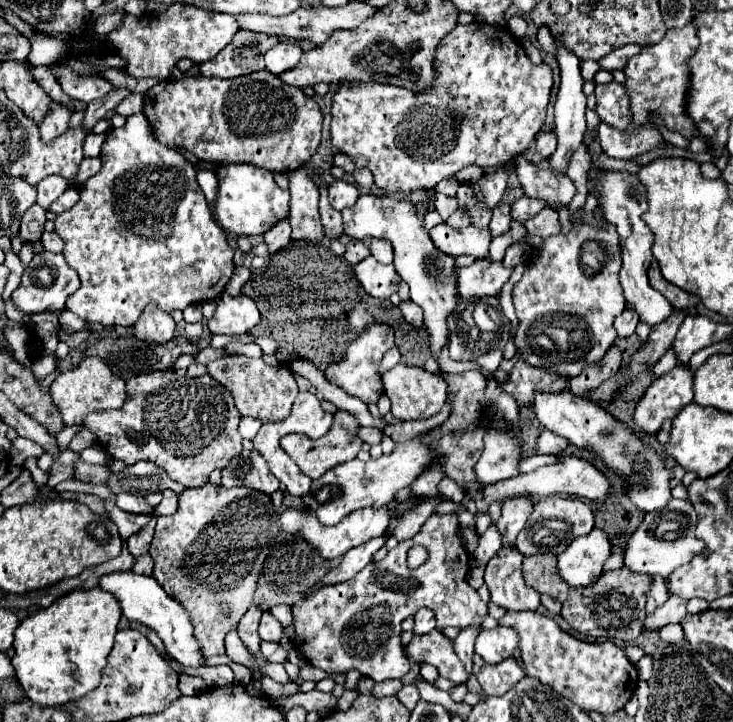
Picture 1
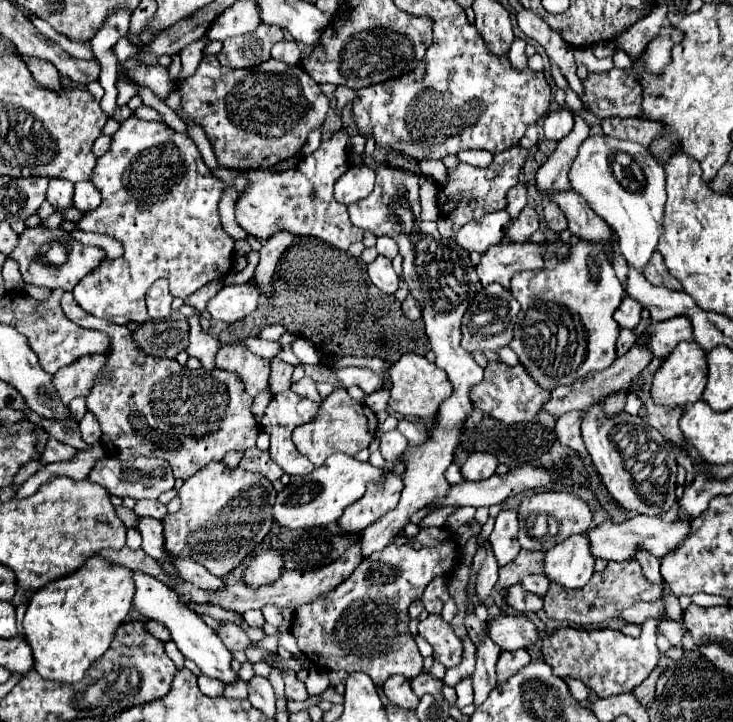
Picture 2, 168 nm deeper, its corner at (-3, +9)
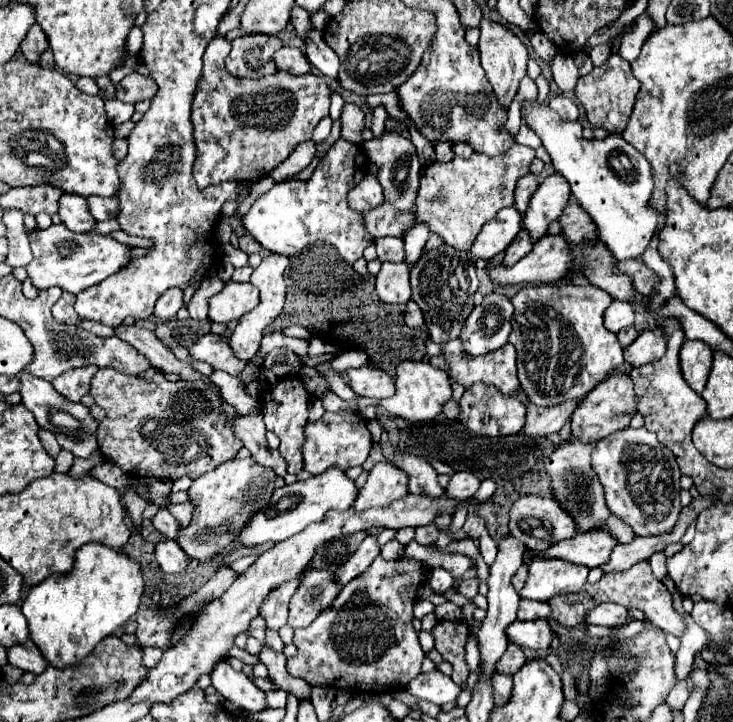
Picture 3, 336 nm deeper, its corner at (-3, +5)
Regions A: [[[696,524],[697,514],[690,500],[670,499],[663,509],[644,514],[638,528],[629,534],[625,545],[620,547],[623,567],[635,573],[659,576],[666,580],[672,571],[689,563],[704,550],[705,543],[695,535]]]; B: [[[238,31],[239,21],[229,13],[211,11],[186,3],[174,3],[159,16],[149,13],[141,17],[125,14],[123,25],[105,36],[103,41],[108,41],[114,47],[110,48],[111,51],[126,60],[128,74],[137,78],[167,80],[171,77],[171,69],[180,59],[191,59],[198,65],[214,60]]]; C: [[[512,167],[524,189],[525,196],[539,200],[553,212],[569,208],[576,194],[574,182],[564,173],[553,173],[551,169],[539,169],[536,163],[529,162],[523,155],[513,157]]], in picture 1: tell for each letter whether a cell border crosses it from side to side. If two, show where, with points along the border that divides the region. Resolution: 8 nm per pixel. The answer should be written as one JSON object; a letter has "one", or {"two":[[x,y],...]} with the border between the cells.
{"A":"one","B":"one","C":"one"}

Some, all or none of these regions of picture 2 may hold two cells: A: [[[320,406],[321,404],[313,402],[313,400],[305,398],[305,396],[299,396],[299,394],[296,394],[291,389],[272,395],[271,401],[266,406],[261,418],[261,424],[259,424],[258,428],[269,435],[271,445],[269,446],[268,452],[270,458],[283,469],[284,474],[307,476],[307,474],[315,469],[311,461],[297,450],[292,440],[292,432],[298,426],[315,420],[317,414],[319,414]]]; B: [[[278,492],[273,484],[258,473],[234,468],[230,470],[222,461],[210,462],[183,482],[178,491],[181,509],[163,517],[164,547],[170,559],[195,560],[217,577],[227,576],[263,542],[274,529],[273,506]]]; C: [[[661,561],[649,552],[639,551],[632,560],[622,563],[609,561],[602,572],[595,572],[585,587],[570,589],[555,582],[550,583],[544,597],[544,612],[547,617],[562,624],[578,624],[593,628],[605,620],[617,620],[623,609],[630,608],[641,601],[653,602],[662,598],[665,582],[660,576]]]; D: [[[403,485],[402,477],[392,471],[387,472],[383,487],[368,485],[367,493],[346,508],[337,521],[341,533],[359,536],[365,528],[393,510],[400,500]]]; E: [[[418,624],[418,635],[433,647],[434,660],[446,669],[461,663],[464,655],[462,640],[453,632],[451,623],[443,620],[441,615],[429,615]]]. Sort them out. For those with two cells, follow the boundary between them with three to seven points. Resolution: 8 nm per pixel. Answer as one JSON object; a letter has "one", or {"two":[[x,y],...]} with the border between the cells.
{"A":"one","B":"one","C":{"two":[[634,559],[647,580],[661,585]]},"D":"one","E":"one"}

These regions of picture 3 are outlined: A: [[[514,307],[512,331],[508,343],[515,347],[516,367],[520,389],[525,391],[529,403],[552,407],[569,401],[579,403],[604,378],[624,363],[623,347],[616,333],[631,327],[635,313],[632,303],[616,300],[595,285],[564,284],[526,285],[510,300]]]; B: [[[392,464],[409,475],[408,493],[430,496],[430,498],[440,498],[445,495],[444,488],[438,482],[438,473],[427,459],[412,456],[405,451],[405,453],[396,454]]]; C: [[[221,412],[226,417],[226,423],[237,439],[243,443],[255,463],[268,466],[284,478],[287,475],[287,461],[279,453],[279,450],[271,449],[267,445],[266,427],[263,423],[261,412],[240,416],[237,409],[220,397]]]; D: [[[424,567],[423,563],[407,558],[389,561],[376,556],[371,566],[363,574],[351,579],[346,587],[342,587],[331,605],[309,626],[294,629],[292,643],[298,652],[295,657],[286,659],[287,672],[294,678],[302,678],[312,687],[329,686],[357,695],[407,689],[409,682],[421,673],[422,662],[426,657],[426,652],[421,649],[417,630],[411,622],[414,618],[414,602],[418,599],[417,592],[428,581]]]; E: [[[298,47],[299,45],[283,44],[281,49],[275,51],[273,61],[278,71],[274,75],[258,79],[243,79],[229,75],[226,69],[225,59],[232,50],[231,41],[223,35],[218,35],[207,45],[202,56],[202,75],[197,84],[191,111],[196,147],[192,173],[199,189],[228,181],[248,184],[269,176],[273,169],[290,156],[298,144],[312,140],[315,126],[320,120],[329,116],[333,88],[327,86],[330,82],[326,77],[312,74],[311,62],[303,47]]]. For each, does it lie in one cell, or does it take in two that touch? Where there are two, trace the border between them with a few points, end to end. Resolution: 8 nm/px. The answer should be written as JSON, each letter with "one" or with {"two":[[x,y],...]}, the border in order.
{"A":{"two":[[613,298],[603,312],[603,324],[615,333]]},"B":"one","C":"one","D":"one","E":{"two":[[278,71],[282,70],[294,75],[311,74]]}}

